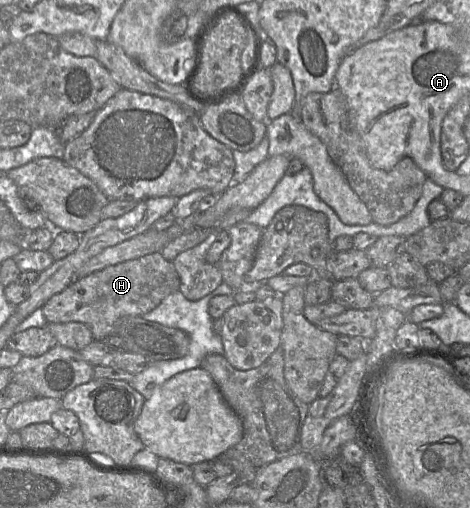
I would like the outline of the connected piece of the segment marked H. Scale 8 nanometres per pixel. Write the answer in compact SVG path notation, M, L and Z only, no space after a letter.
M153 252L139 258L107 266L71 283L61 292L52 296L42 307L48 323L82 322L86 324L95 341L103 341L113 330L115 322L123 316L142 316L171 293L179 290L180 279L173 263L166 260L161 252Z

